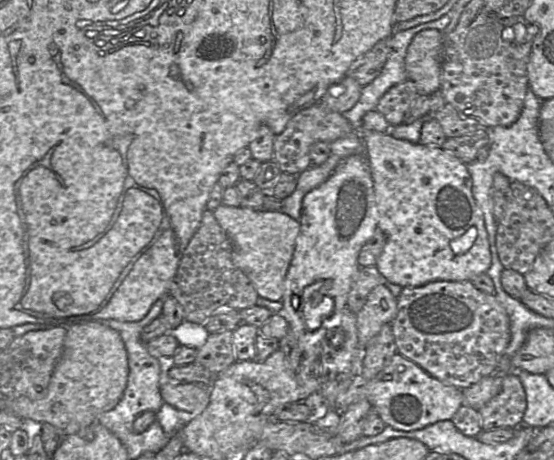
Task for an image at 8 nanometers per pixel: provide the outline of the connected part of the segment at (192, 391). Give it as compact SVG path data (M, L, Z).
M164 380L160 385L160 393L165 403L196 417L209 404L210 384L175 383Z

